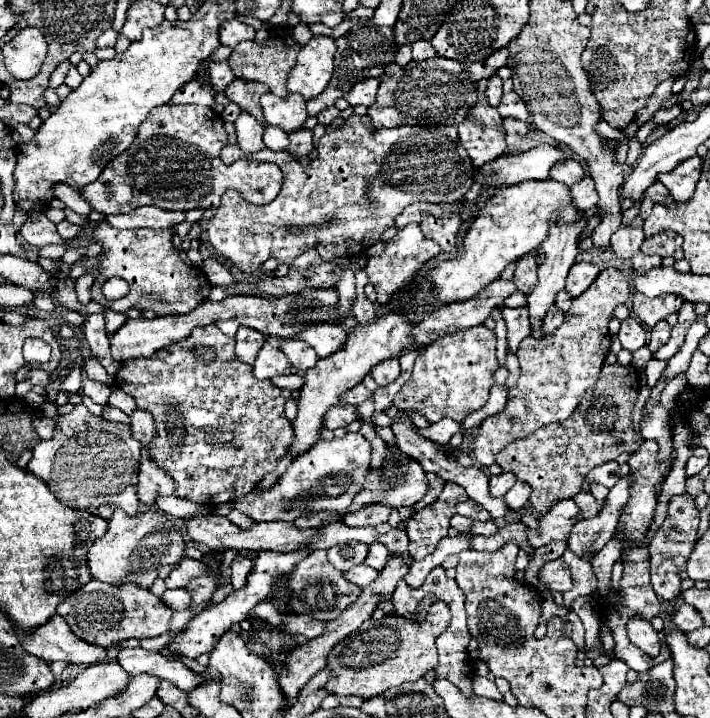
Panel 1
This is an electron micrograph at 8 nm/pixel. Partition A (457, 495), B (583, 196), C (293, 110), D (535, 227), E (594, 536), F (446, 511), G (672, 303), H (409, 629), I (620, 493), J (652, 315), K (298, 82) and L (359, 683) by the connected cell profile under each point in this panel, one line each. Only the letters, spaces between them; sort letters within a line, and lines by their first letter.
A F
B
C
D
E I
G J
H L
K

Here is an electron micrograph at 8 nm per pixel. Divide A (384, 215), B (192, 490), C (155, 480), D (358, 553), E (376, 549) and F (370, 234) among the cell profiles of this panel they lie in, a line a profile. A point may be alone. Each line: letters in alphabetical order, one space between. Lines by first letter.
A F
B
C
D
E

